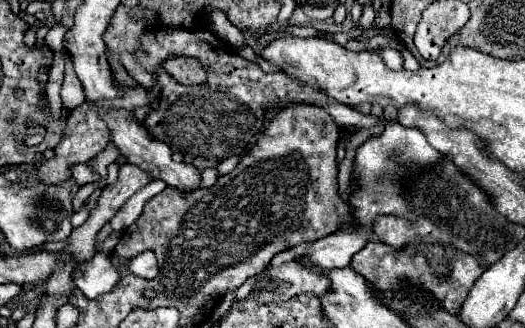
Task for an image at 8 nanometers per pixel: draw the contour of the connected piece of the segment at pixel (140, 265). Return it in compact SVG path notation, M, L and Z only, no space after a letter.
M151 250L141 252L139 256L133 256L123 264L123 268L135 276L141 276L145 280L153 280L159 274L159 266L155 260L155 254Z

